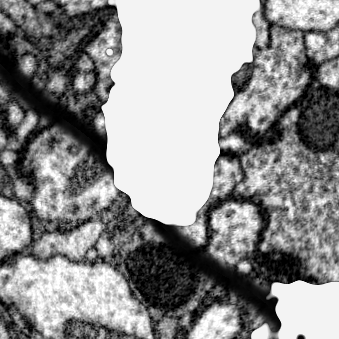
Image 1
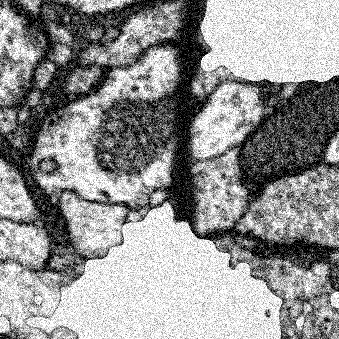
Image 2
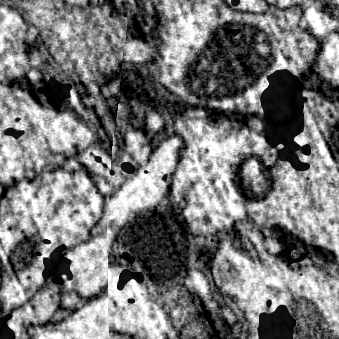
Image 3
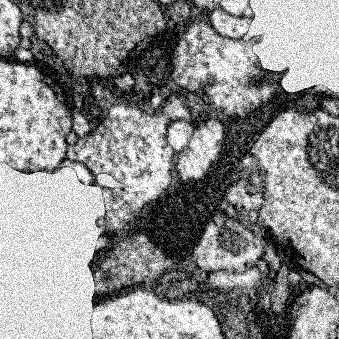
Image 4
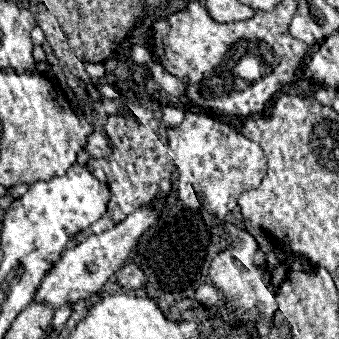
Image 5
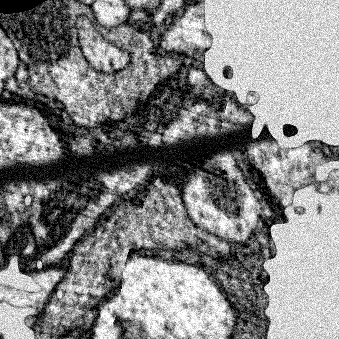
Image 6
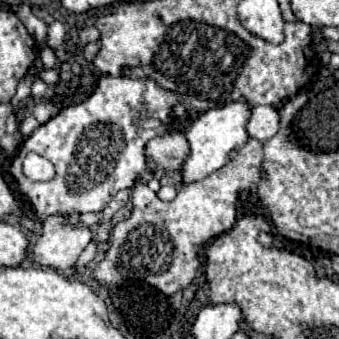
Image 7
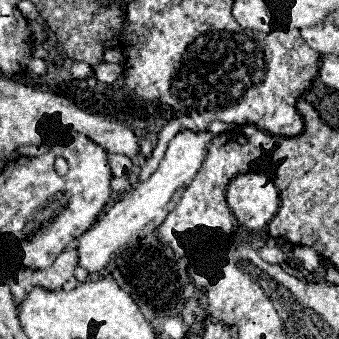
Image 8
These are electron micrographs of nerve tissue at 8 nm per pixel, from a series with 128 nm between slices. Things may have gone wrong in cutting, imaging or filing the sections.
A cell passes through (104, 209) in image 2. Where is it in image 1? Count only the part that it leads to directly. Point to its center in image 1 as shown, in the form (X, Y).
(74, 245)

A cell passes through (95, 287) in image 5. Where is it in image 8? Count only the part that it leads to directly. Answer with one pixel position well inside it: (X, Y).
(143, 210)

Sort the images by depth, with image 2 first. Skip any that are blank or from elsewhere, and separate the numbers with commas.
2, 7, 1, 8, 3, 5, 4, 6

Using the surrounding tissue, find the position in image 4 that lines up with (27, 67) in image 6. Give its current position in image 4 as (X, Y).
(26, 30)

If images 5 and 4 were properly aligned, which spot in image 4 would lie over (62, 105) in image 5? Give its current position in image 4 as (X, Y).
(54, 95)

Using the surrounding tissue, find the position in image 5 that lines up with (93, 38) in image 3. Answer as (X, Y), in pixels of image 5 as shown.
(85, 13)

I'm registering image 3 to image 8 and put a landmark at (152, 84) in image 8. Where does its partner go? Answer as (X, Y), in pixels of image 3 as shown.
(152, 69)

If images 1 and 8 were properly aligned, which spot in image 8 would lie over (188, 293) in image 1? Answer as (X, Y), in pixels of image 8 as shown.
(174, 308)

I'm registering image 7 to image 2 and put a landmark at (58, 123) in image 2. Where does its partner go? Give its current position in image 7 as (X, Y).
(47, 124)

